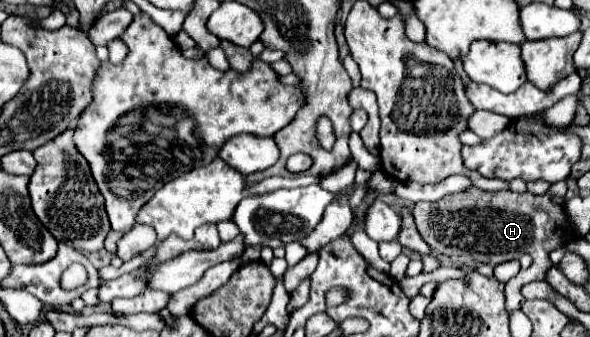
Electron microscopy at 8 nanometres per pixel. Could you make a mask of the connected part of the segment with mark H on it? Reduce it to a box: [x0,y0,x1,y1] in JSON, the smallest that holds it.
[413,181,573,309]

